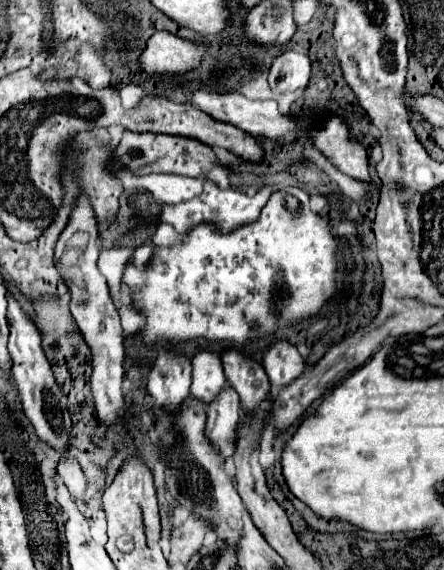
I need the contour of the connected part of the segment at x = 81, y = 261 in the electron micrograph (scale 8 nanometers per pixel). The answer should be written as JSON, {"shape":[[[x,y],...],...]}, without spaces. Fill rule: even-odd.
{"shape":[[[82,195],[78,199],[76,209],[70,215],[70,221],[66,229],[62,231],[58,245],[56,245],[56,269],[66,279],[70,289],[70,311],[86,339],[86,343],[92,349],[94,361],[92,361],[92,393],[98,417],[106,425],[114,425],[120,417],[120,411],[124,407],[124,395],[122,395],[122,361],[124,361],[124,347],[122,347],[122,327],[120,327],[120,315],[110,301],[108,285],[104,275],[98,271],[98,227],[92,213],[90,203]]]}

